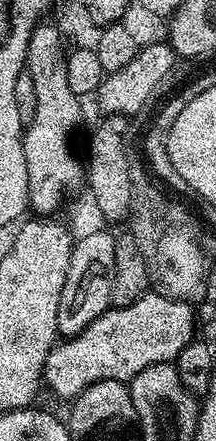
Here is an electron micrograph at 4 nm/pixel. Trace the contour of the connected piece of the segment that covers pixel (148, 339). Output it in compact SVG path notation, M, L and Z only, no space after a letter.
M149 291L142 298L130 302L130 306L109 307L107 312L94 318L94 322L90 322L86 330L82 330L77 336L61 339L46 358L43 383L54 395L61 396L65 402L71 402L78 394L82 394L82 390L86 390L99 380L130 382L138 373L146 370L146 366L175 362L178 354L182 354L184 347L197 335L196 328L198 329L197 313L189 301L171 300Z

